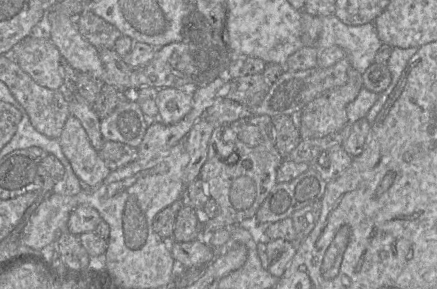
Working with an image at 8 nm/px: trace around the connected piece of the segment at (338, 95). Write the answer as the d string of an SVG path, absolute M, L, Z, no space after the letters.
M351 66L344 85L322 93L299 112L301 139L325 137L347 125L347 107L362 87L362 74Z

